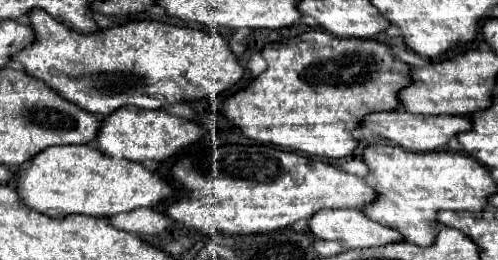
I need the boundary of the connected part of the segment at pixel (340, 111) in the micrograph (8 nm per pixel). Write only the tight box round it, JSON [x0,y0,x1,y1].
[223,31,411,161]

